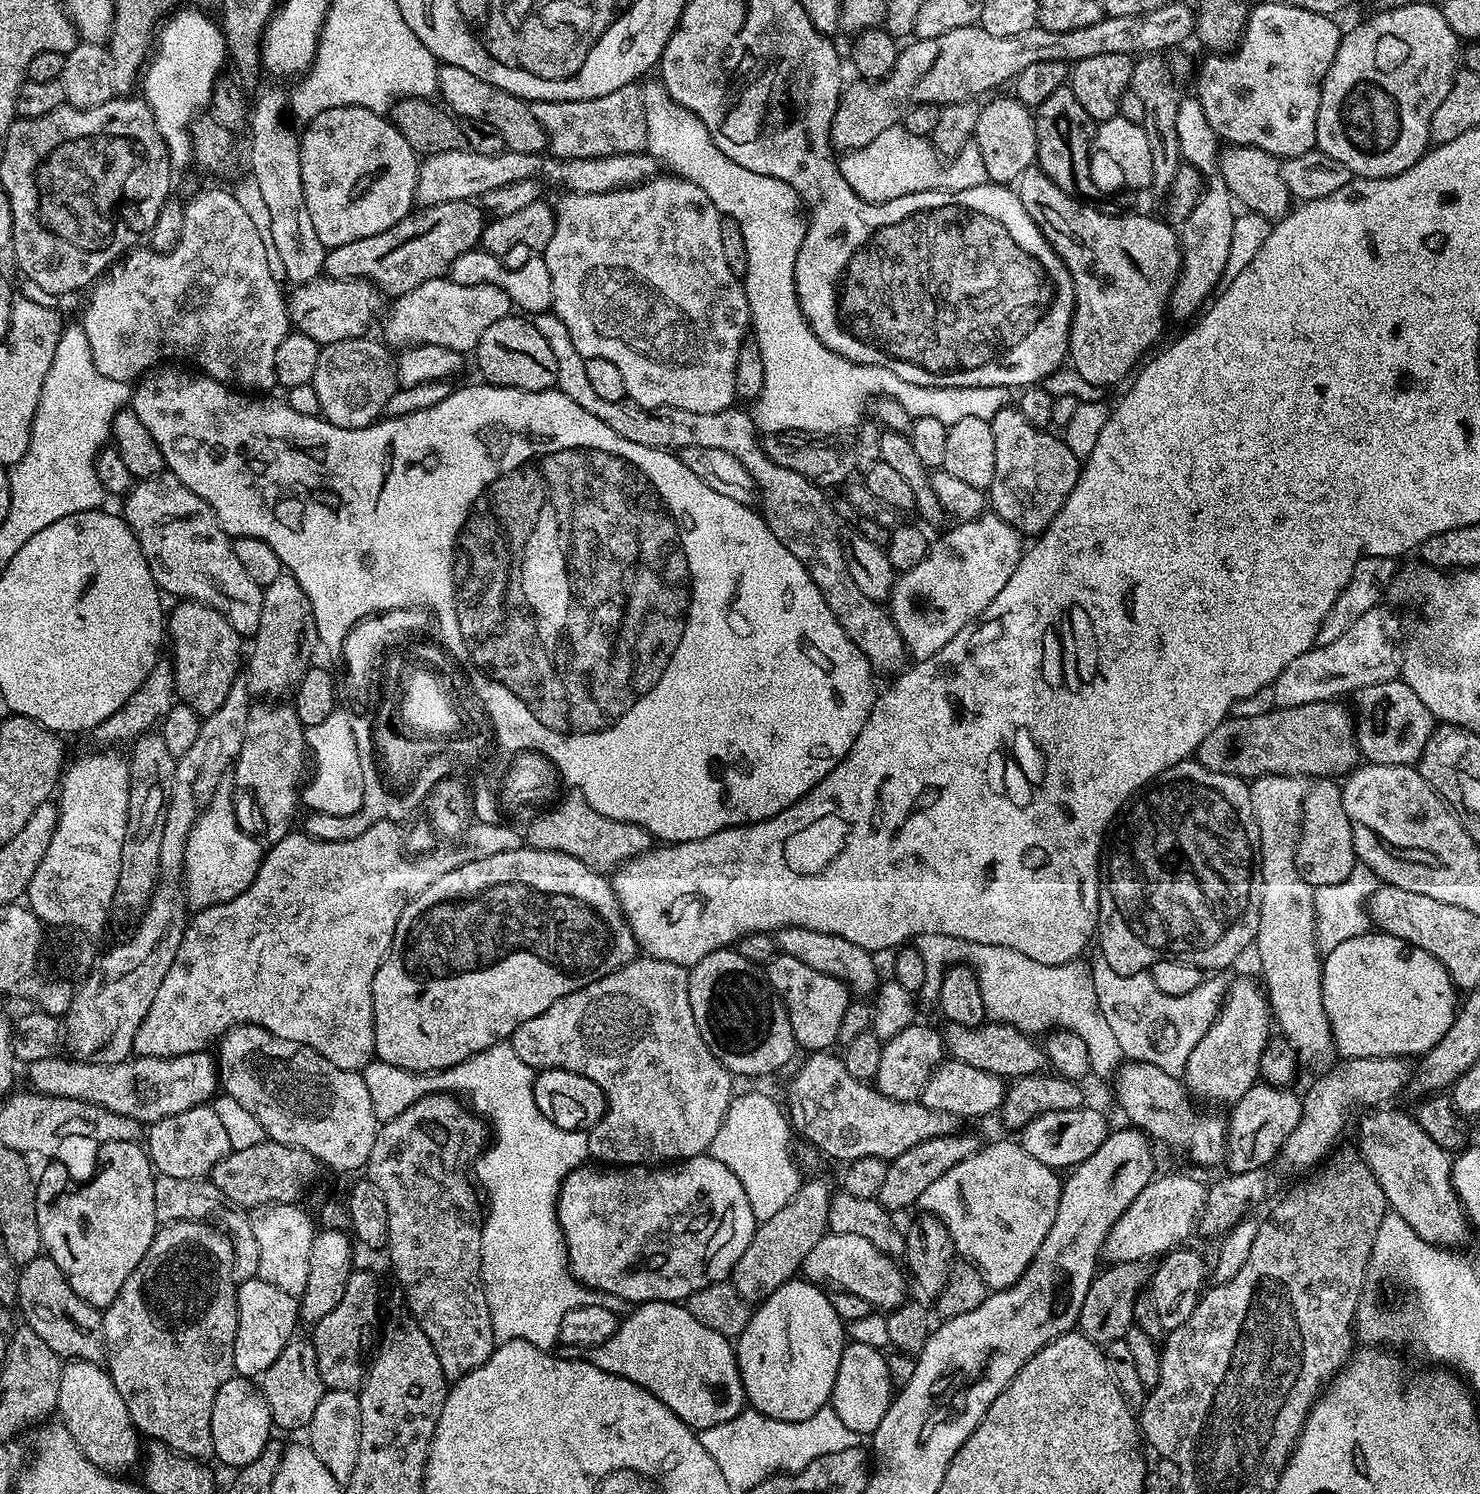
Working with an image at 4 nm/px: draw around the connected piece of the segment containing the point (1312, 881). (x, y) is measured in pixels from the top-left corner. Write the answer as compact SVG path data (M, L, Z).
M1320 778L1304 794L1304 809L1300 819L1300 841L1296 843L1296 865L1300 877L1314 890L1346 882L1350 870L1358 863L1352 845L1350 818L1342 806L1342 788L1335 779Z

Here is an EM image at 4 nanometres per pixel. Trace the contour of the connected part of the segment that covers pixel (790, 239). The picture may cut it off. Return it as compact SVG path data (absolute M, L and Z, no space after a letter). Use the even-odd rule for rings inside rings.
M648 78L640 89L642 106L646 110L646 138L648 155L656 159L657 165L664 164L673 176L694 182L714 202L714 206L727 219L738 222L742 230L742 238L746 242L746 270L742 273L742 283L746 302L752 315L751 331L760 347L762 366L764 367L764 385L760 396L754 402L754 419L761 433L770 432L810 432L813 434L844 434L844 431L855 429L861 423L860 415L864 407L877 398L887 398L898 402L910 414L913 420L918 418L938 418L938 422L949 425L962 422L962 418L982 418L991 420L998 410L1009 407L1014 400L1013 389L1006 386L914 386L914 382L906 382L898 378L894 370L875 368L869 364L852 364L846 358L834 354L814 334L802 314L796 283L794 282L794 262L798 258L798 250L802 246L802 238L806 238L808 221L802 207L800 195L778 178L770 178L766 174L758 174L754 170L746 170L744 164L734 162L714 146L706 126L686 106L674 102L659 78Z

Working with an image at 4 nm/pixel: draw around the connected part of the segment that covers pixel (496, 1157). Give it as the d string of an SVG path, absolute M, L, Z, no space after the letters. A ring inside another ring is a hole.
M510 1042L490 1046L454 1066L443 1068L440 1072L407 1072L381 1060L375 1061L375 1068L374 1099L377 1121L398 1118L398 1114L402 1114L414 1102L432 1092L447 1092L467 1101L471 1111L481 1118L486 1118L490 1125L491 1140L476 1158L474 1180L481 1189L488 1188L480 1247L480 1281L484 1283L486 1302L497 1341L521 1340L530 1342L530 1346L552 1350L557 1347L560 1339L562 1318L566 1318L570 1310L578 1306L604 1304L606 1310L617 1314L629 1311L630 1304L625 1297L606 1294L595 1288L585 1288L583 1283L572 1275L568 1263L568 1247L564 1245L564 1232L556 1220L556 1199L564 1179L589 1159L590 1136L584 1130L562 1130L554 1126L554 1122L550 1122L550 1118L546 1118L542 1110L538 1110L534 1102L536 1072L526 1062L522 1062L522 1058L518 1058Z

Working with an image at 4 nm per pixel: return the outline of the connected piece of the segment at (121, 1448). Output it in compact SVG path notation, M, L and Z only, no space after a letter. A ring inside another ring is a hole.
M89 1360L65 1363L60 1369L56 1407L59 1415L64 1415L63 1428L96 1468L109 1474L124 1474L135 1460L137 1463L141 1459L142 1437L132 1424L130 1410L126 1410L118 1386L114 1386L110 1374L100 1364L92 1364Z

